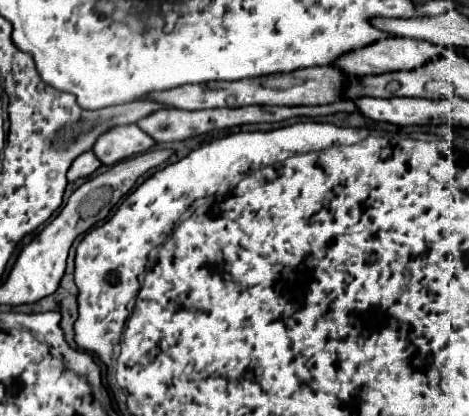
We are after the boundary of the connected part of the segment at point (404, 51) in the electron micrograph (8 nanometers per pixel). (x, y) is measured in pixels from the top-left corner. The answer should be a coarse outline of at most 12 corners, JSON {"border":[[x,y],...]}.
{"border":[[379,39],[341,55],[349,75],[407,71],[441,55],[427,41]]}

